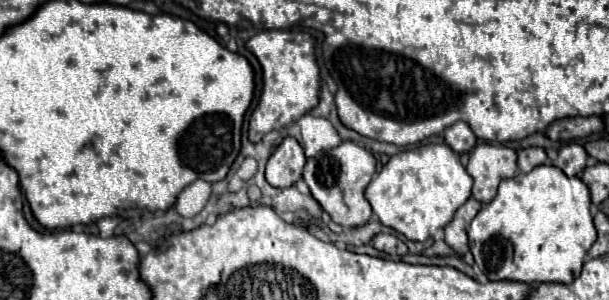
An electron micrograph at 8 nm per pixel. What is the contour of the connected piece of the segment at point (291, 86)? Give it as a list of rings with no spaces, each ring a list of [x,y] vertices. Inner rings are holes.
[[[262,30],[254,34],[246,48],[258,58],[264,74],[264,86],[258,106],[250,114],[248,140],[260,142],[270,130],[280,130],[286,124],[296,122],[318,104],[320,70],[314,56],[314,40],[300,30]]]

